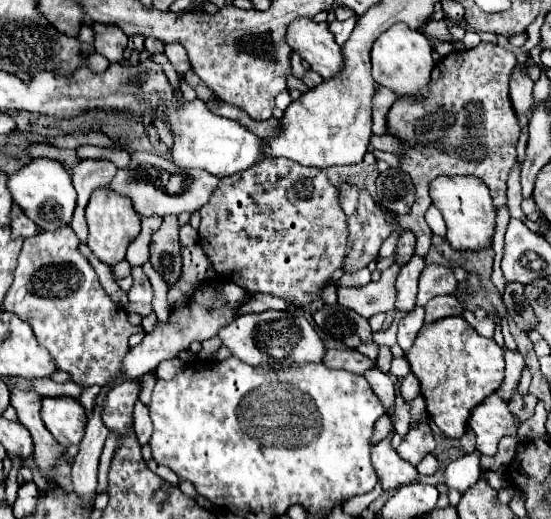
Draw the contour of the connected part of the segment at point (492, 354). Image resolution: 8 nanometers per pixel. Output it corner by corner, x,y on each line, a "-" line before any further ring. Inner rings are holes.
444,317
434,323
426,323
418,331
406,359
422,385
426,411
452,439
460,439
464,435
470,411
494,393
504,379
504,351
494,339
478,335
464,317

